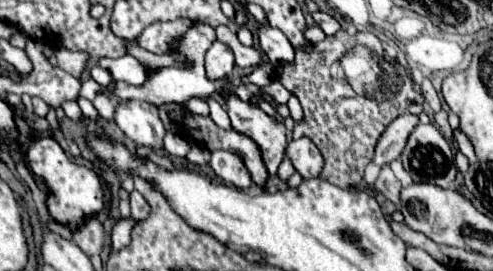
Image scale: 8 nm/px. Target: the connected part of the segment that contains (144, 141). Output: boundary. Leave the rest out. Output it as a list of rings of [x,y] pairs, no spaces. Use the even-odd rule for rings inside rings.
[[[121,100],[115,106],[115,124],[141,146],[163,146],[165,128],[157,116],[157,106],[141,100]]]

